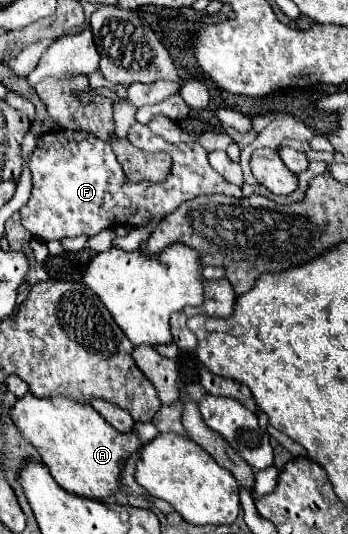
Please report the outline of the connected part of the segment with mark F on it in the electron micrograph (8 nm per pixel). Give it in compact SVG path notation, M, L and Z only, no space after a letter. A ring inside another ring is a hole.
M134 123L128 131L128 141L148 151L166 151L172 157L170 175L160 183L130 181L122 171L112 147L84 131L50 131L38 137L36 149L30 155L28 169L32 177L32 195L20 209L22 225L40 241L96 235L102 229L126 225L144 227L148 217L172 213L184 201L198 195L224 193L242 197L240 187L228 183L208 163L208 151L198 143L168 143L154 135L146 125Z

